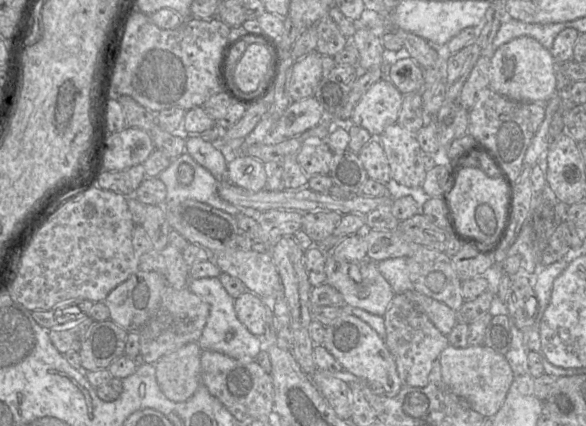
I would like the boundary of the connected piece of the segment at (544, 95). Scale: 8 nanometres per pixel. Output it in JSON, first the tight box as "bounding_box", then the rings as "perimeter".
{"bounding_box":[489,38,557,103],"perimeter":[[[534,38],[512,39],[491,53],[489,87],[515,101],[547,103],[557,93],[556,61],[551,51]]]}

